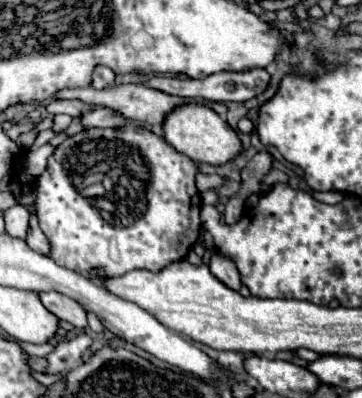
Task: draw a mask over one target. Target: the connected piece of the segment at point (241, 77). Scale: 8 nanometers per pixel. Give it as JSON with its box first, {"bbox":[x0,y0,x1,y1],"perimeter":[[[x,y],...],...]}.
{"bbox":[148,69,270,103],"perimeter":[[[246,69],[246,71],[222,71],[222,73],[214,73],[208,75],[204,79],[178,79],[178,77],[152,77],[148,81],[150,87],[172,93],[172,95],[180,95],[180,97],[192,97],[192,99],[210,99],[210,101],[220,101],[220,103],[228,103],[228,101],[236,101],[236,103],[244,103],[260,93],[264,93],[268,89],[270,83],[270,73],[266,69]]]}

